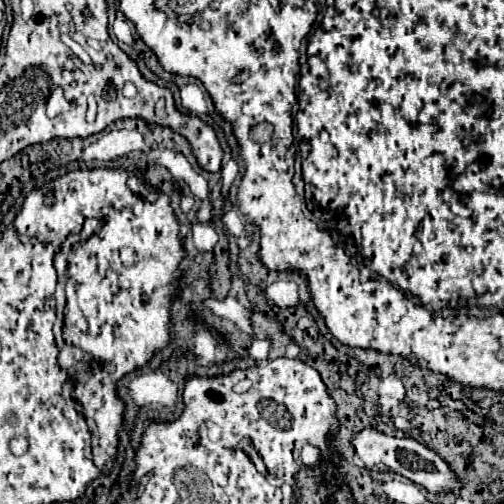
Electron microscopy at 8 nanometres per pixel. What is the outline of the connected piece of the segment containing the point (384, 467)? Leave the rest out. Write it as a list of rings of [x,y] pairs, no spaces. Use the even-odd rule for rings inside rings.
[[[363,428],[353,436],[351,446],[355,448],[355,454],[365,464],[367,470],[401,474],[411,482],[425,486],[429,492],[451,492],[455,488],[461,488],[461,480],[455,476],[451,466],[435,450],[419,444],[413,438],[397,438],[397,436],[387,436],[377,428]]]

